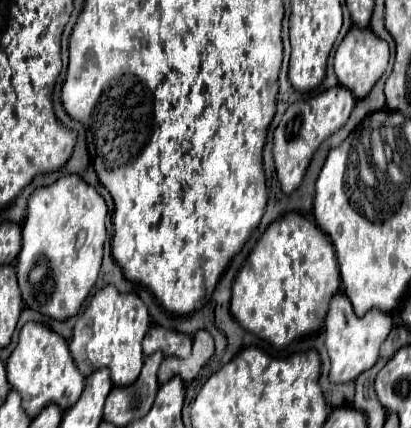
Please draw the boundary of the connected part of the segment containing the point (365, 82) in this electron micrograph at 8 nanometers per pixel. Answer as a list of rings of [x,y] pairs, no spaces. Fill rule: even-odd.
[[[353,25],[335,51],[335,75],[343,87],[349,87],[353,95],[357,95],[357,99],[363,99],[371,91],[377,79],[385,73],[387,63],[389,63],[389,45],[381,37],[373,35],[369,27],[361,29]]]

